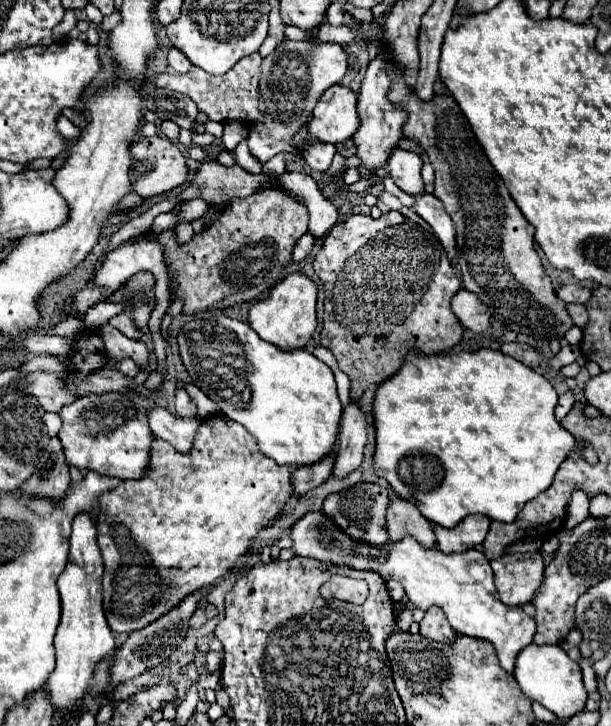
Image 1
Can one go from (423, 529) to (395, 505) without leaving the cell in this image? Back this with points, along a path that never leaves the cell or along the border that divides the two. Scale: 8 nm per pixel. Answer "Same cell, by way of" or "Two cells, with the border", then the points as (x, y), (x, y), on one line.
Same cell, by way of (411, 513)

